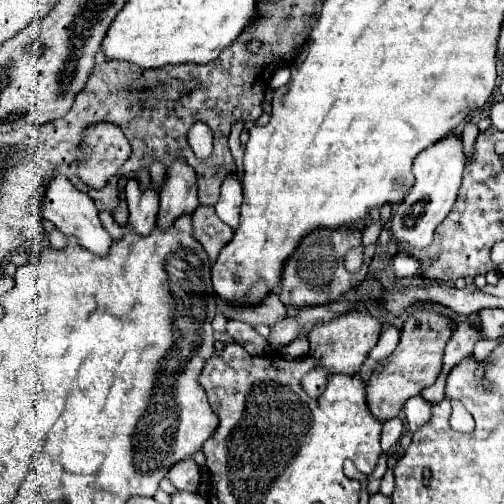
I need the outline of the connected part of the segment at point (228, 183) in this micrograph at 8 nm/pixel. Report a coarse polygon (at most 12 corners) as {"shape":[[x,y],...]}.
{"shape":[[228,175],[216,213],[234,231],[240,225],[242,187]]}

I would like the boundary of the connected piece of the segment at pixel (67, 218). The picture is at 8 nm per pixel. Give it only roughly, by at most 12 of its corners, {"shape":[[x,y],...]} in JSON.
{"shape":[[60,179],[44,217],[82,249],[108,255],[112,237],[94,201]]}

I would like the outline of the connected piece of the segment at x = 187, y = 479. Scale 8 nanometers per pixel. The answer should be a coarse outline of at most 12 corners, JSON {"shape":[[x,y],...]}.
{"shape":[[194,459],[170,467],[168,479],[176,489],[196,491],[200,469]]}

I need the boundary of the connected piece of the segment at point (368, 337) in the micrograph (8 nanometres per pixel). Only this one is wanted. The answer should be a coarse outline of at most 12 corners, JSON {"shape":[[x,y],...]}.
{"shape":[[368,311],[310,331],[320,367],[302,377],[318,399],[330,375],[358,375],[380,335]]}

